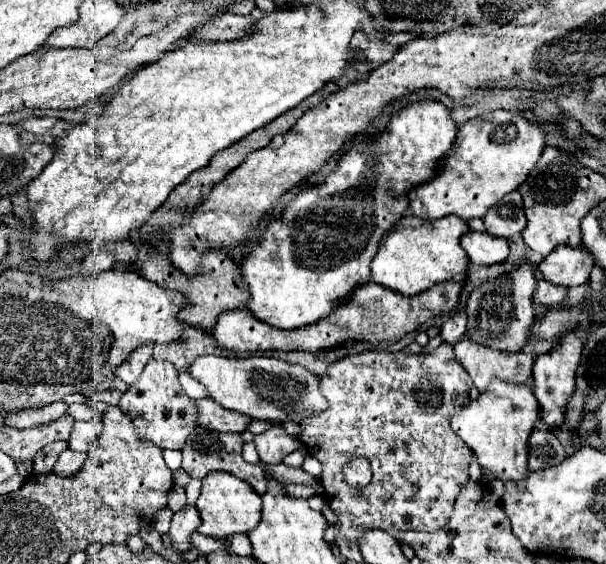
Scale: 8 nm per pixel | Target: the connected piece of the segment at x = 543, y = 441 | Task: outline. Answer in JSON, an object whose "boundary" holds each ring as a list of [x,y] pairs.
{"boundary":[[[535,428],[529,436],[529,468],[543,470],[547,466],[557,466],[565,460],[563,446],[545,428]]]}

